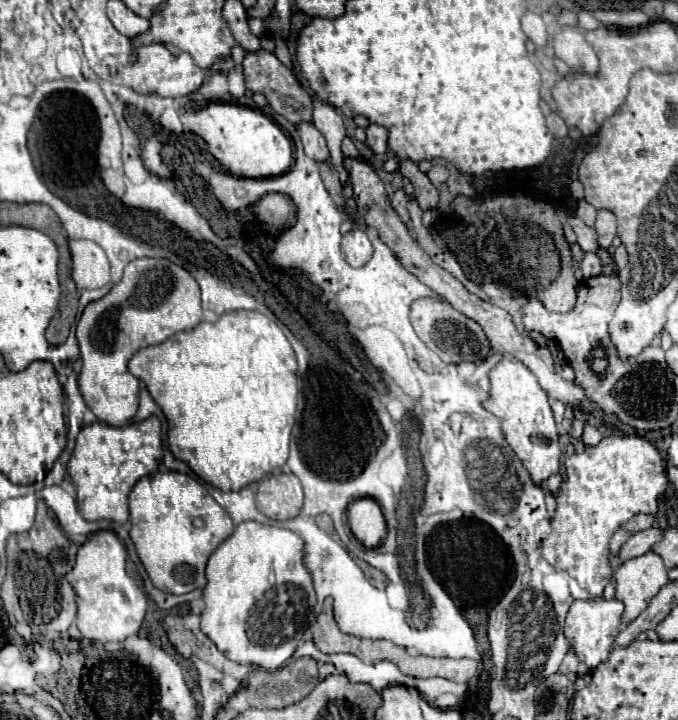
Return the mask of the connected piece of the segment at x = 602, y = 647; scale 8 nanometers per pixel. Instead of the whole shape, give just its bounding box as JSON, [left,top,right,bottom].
[564,600,624,670]

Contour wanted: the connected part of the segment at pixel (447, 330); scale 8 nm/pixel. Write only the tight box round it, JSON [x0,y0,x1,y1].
[410,298,490,364]

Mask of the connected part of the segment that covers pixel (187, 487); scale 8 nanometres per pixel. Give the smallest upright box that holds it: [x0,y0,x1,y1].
[130,471,234,594]

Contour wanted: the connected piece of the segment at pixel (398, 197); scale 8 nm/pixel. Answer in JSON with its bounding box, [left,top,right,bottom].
[390,188,408,224]

